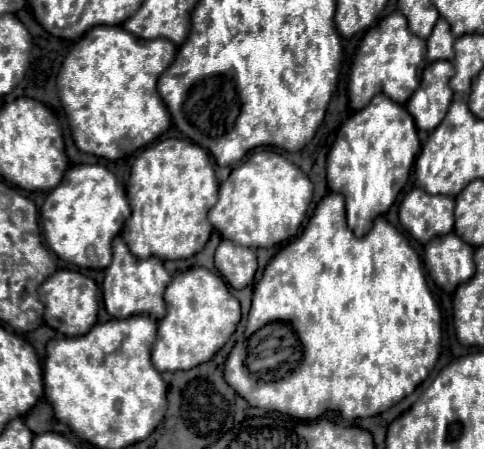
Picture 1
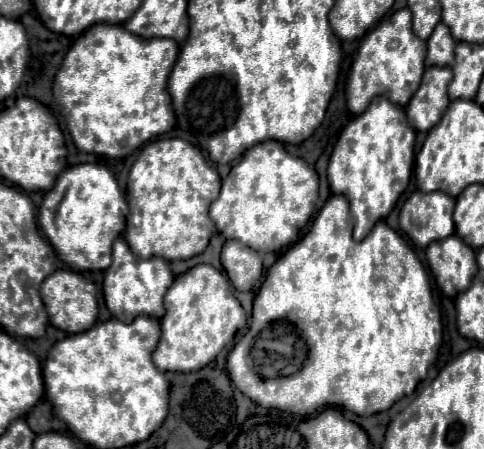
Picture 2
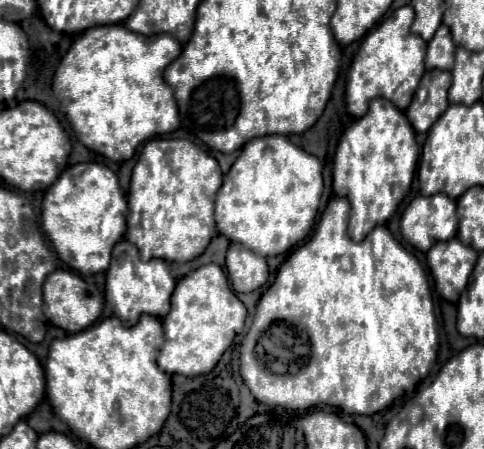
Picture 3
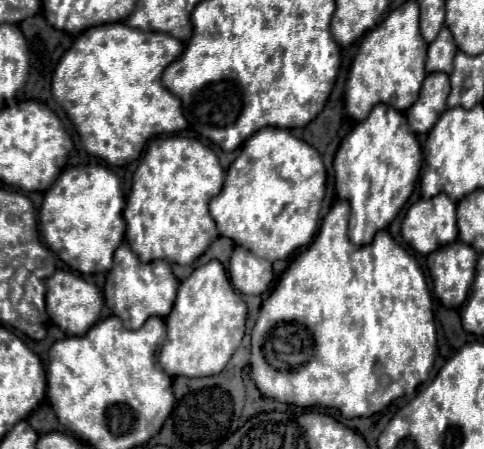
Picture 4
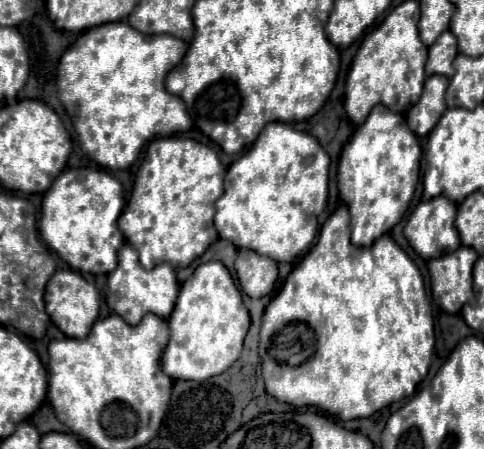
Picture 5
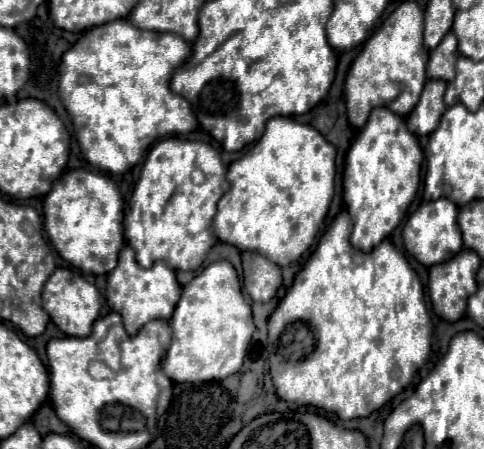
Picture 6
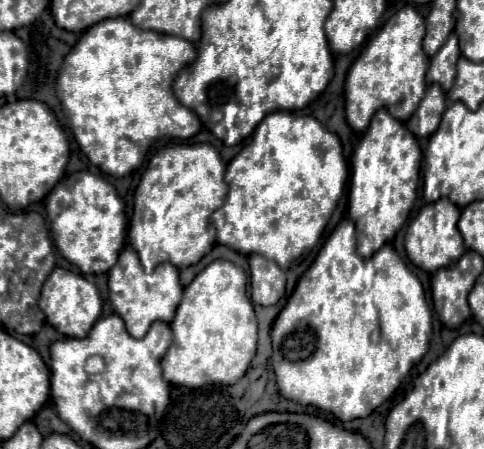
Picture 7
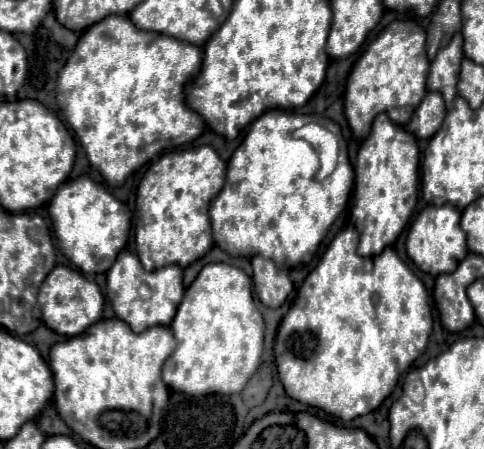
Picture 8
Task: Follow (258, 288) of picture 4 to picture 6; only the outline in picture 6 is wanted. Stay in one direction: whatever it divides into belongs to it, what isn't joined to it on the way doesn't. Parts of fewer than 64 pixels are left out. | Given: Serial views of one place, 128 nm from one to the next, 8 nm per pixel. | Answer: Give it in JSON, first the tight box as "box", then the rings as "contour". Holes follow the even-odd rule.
{"box":[242,252,282,302],"contour":[[[256,252],[242,254],[244,266],[244,290],[254,302],[270,302],[282,286],[280,266]]]}

